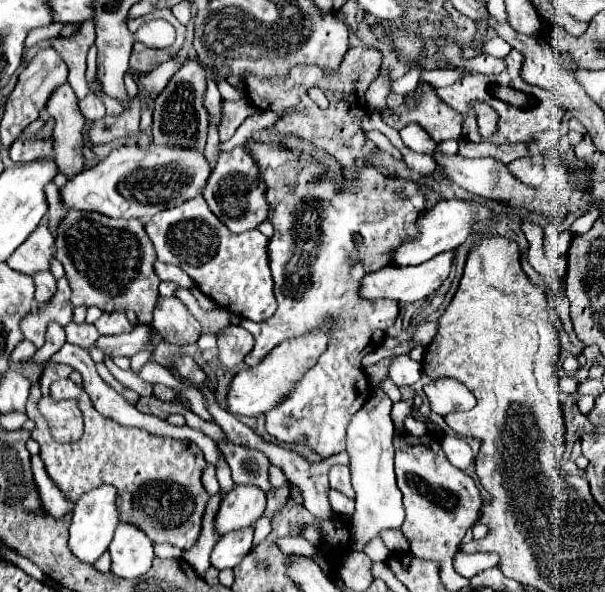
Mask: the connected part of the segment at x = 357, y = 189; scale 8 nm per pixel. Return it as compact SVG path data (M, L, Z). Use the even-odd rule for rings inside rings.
M247 139L245 149L259 165L261 181L265 181L267 185L265 197L271 205L269 221L275 227L275 235L269 241L267 251L271 275L275 281L275 297L279 303L275 315L267 321L258 323L242 319L239 323L255 339L255 347L251 349L251 353L247 353L245 363L259 365L259 361L283 339L303 335L323 323L327 317L337 319L337 325L331 333L329 349L319 357L319 363L307 369L303 379L297 381L293 393L265 415L267 433L273 435L277 441L307 441L321 457L329 457L345 449L345 427L371 395L371 387L361 367L361 357L365 355L363 349L377 347L383 341L385 331L399 317L397 301L363 301L363 297L359 297L359 281L363 281L367 273L389 265L391 253L395 253L395 249L399 249L403 241L411 241L411 237L415 237L415 221L419 221L419 213L427 211L427 199L423 189L415 181L397 177L379 165L365 165L363 161L357 161L355 179L345 179L343 175L333 175L333 171L327 171L323 163L317 163L317 159L301 155L299 149L289 149L275 143L261 143L257 139ZM401 189L407 195L405 201L397 197L397 191ZM355 235L361 235L361 243L355 243Z

